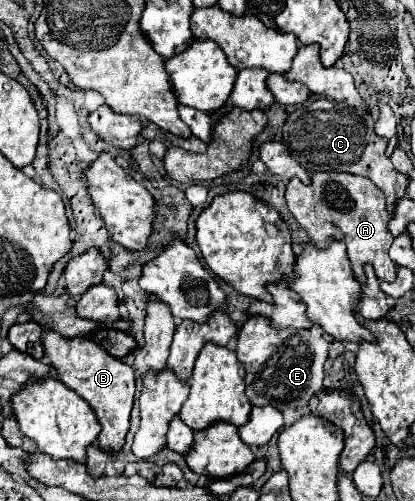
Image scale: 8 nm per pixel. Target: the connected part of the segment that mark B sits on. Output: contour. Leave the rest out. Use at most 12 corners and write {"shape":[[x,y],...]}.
{"shape":[[46,332],[56,378],[94,410],[98,448],[120,452],[134,370],[90,338]]}

